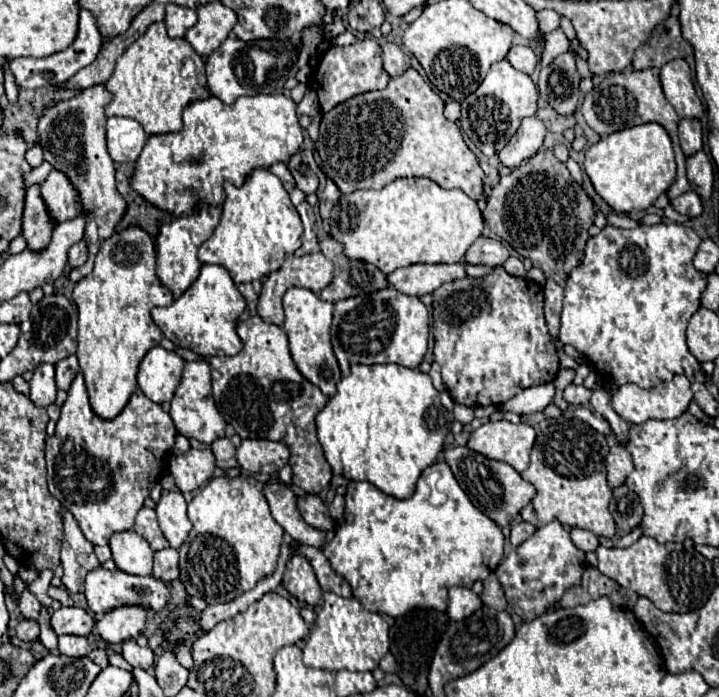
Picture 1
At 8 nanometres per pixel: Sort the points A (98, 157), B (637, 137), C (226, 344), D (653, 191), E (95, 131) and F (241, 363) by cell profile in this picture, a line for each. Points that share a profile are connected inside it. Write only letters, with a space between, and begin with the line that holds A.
A E
B D
C
F

